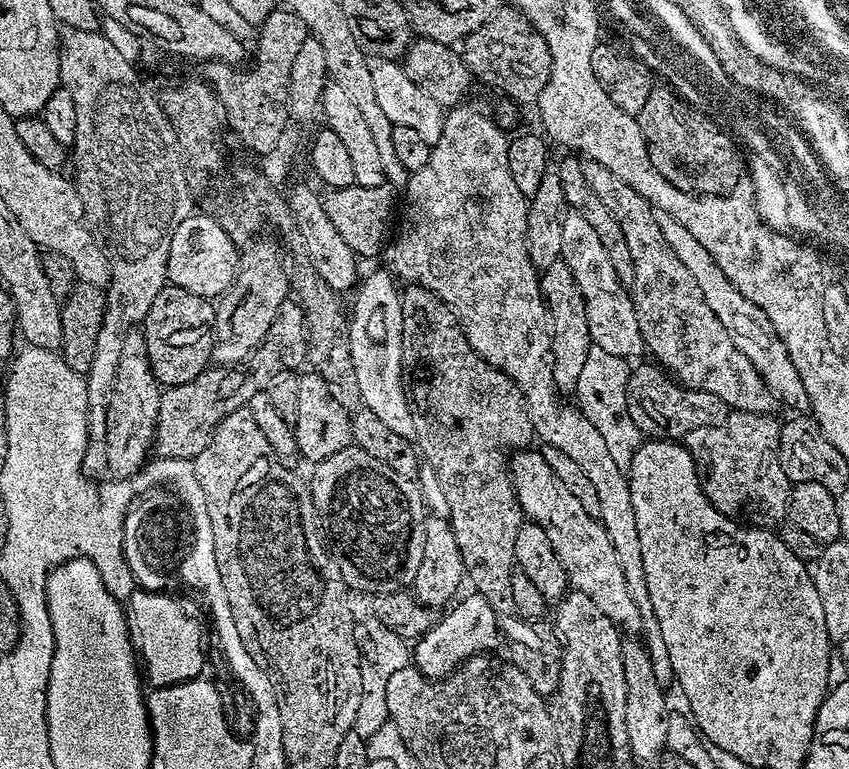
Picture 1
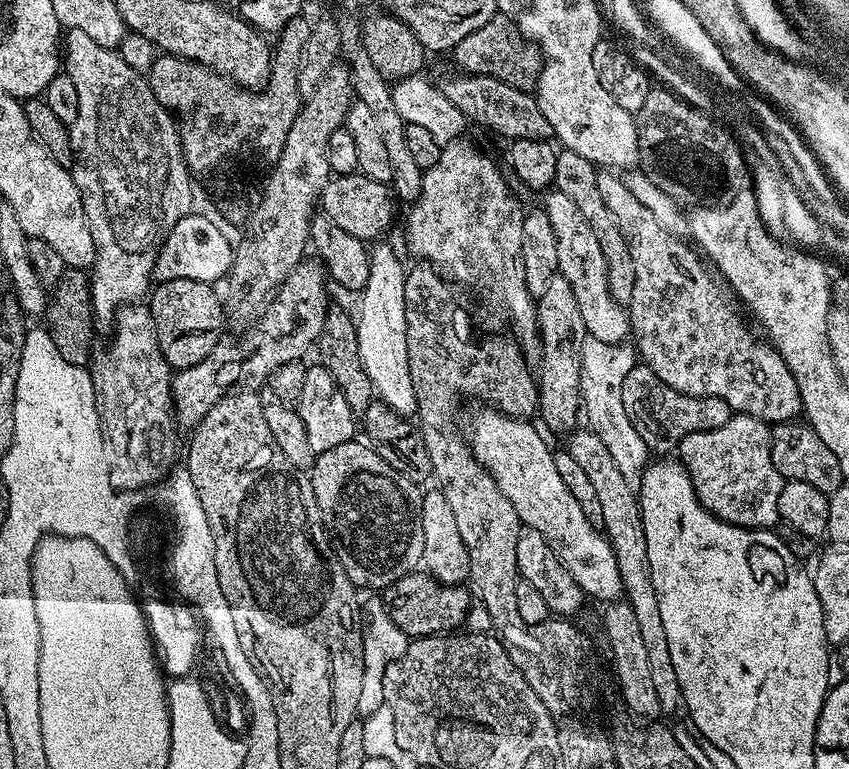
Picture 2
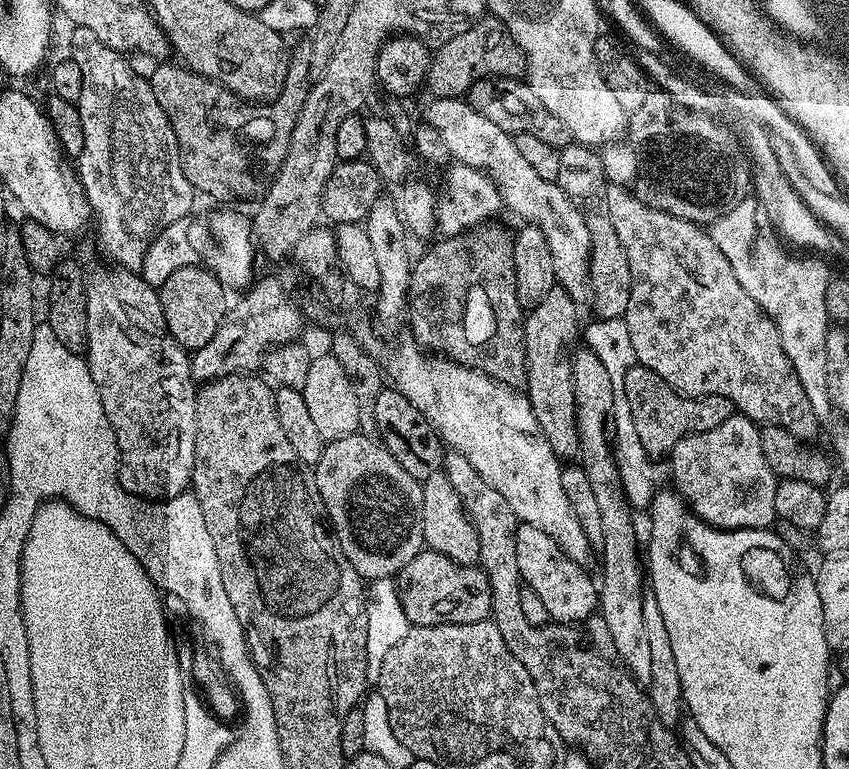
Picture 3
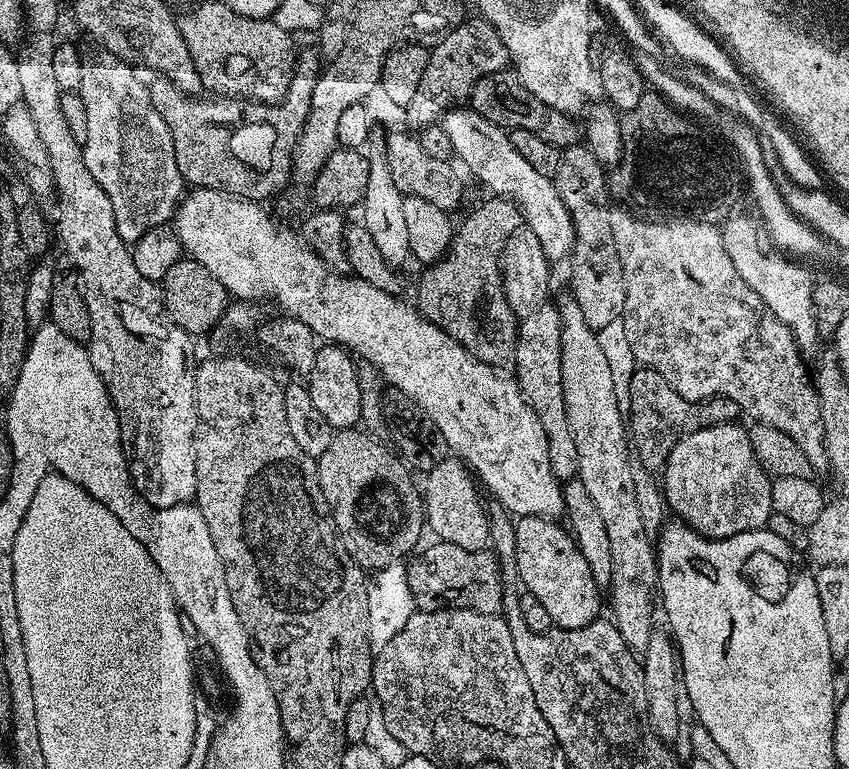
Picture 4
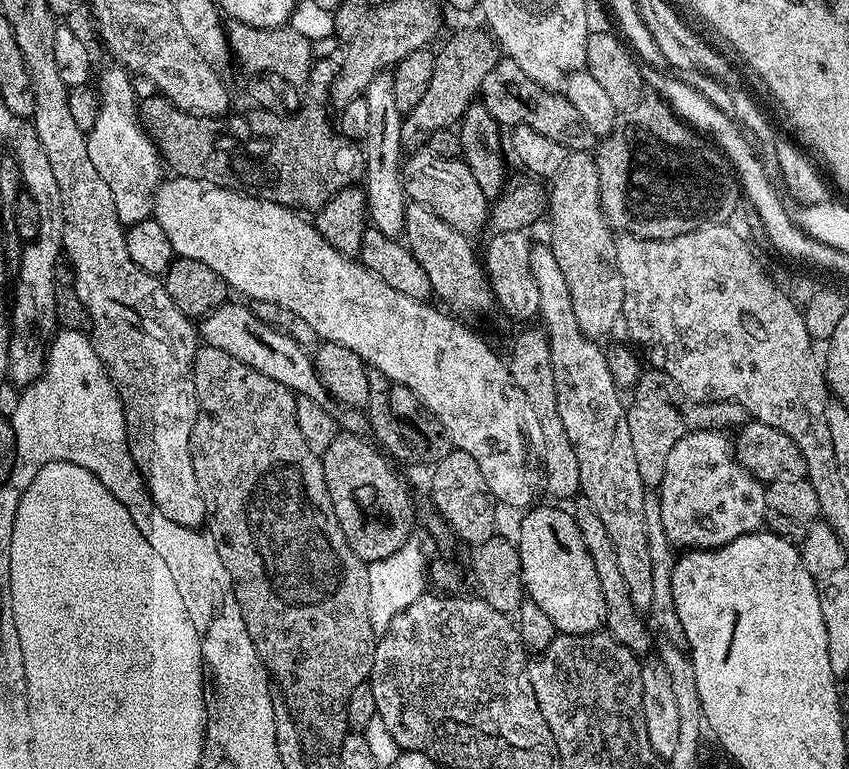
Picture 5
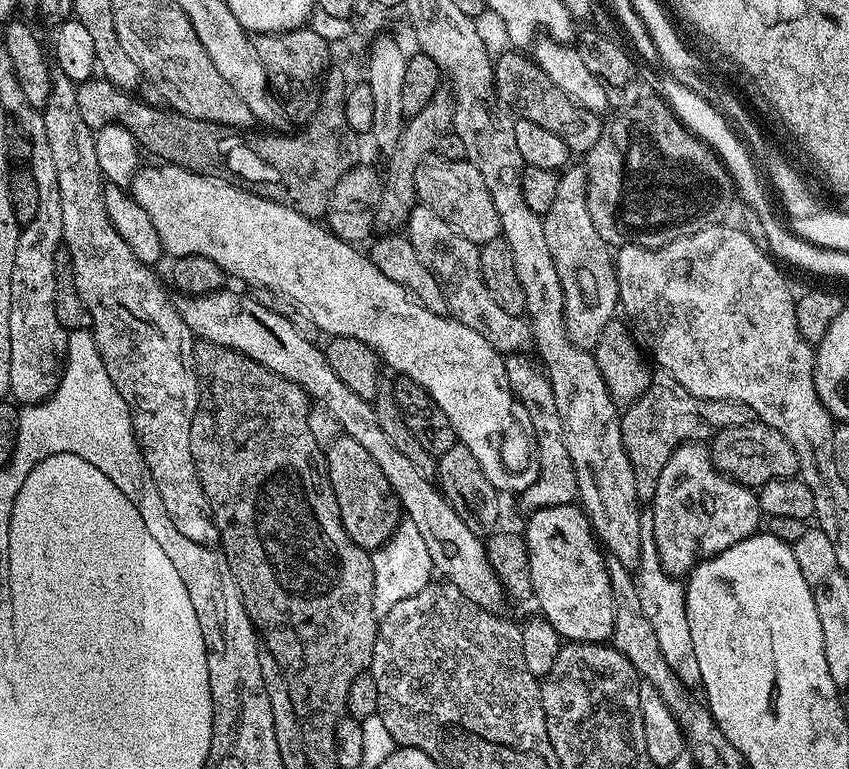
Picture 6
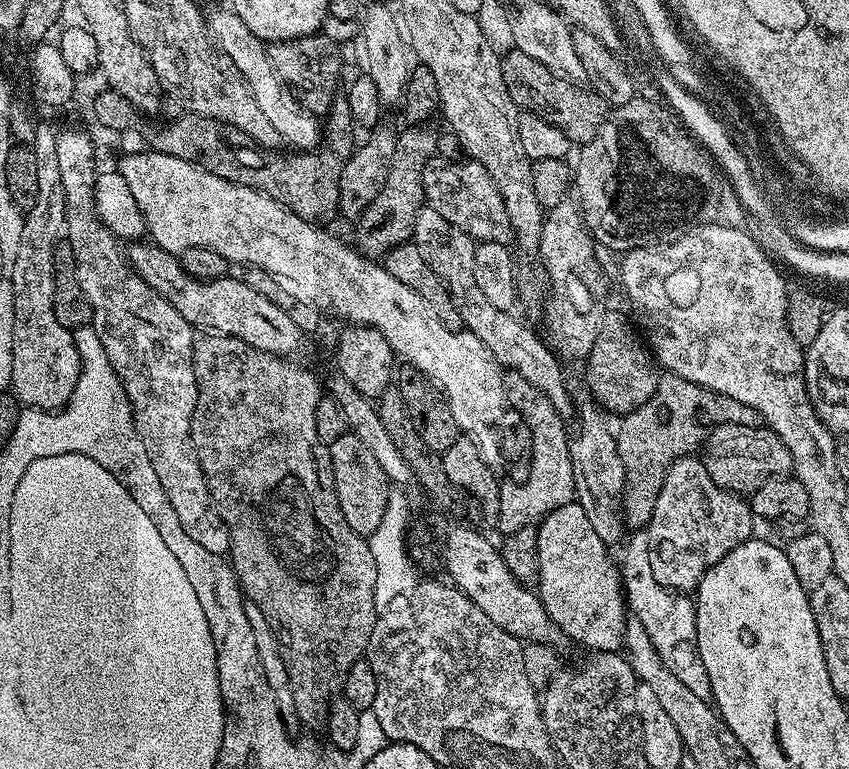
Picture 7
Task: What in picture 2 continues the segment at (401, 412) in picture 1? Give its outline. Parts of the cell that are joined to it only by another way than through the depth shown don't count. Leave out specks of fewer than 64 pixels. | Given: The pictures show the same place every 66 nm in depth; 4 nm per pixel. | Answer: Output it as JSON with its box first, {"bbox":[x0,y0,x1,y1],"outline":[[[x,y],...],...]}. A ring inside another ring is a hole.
{"bbox":[354,243,417,418],"outline":[[[380,243],[371,245],[370,278],[366,278],[364,291],[358,296],[360,309],[354,312],[358,354],[379,403],[397,416],[408,418],[417,411],[417,406],[406,350],[406,264],[396,257],[390,245]]]}

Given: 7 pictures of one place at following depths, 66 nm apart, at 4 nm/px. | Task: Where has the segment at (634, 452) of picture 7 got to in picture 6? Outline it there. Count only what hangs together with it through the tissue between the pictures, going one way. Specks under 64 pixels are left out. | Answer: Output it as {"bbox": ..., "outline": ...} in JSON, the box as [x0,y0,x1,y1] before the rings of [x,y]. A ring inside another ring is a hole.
{"bbox":[620,371,753,502],"outline":[[[653,371],[648,389],[623,409],[620,418],[622,442],[634,470],[637,497],[644,502],[651,501],[658,474],[662,474],[662,466],[666,466],[670,454],[679,444],[703,441],[704,428],[737,428],[751,424],[753,420],[750,406],[737,400],[700,400],[683,388],[669,372]]]}

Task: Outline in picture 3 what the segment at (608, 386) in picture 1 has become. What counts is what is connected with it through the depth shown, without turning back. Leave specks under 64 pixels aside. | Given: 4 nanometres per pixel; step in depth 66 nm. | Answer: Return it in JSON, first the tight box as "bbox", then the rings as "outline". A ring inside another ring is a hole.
{"bbox":[582,318,658,509],"outline":[[[622,318],[614,320],[593,319],[593,324],[585,323],[582,328],[582,340],[591,352],[602,362],[606,374],[610,378],[612,387],[612,410],[610,413],[610,443],[612,457],[616,460],[616,469],[620,478],[620,492],[627,507],[651,509],[652,497],[658,491],[656,472],[652,469],[653,457],[646,454],[646,446],[638,438],[638,429],[634,427],[634,418],[630,418],[630,402],[626,402],[624,393],[624,379],[626,370],[630,370],[636,363],[634,346],[630,343],[630,330],[626,330],[626,322]]]}

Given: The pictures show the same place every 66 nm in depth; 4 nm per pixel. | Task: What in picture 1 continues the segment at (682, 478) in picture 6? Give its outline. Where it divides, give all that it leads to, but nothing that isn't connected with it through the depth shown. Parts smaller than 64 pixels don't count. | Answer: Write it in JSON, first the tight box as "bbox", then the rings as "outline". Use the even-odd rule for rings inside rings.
{"bbox":[682,411,792,530],"outline":[[[729,411],[722,426],[690,430],[682,441],[700,472],[709,502],[723,515],[745,526],[776,530],[785,523],[792,484],[780,465],[779,419],[767,412]]]}

